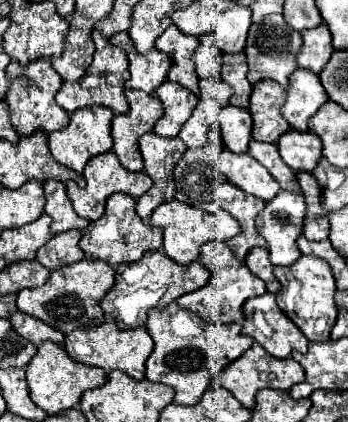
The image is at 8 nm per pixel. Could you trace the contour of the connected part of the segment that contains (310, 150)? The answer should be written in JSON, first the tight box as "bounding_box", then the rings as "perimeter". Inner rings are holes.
{"bounding_box":[277,130,321,172],"perimeter":[[[287,130],[277,142],[279,154],[293,170],[311,172],[321,158],[321,140],[313,132]]]}

